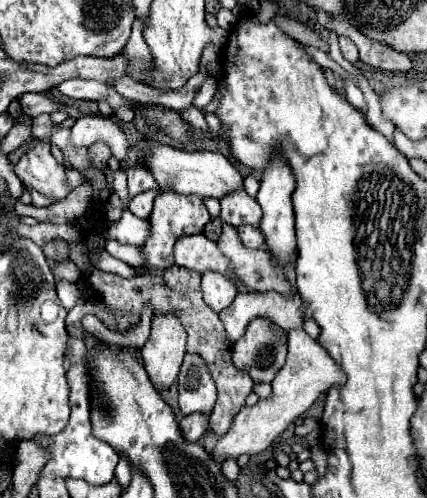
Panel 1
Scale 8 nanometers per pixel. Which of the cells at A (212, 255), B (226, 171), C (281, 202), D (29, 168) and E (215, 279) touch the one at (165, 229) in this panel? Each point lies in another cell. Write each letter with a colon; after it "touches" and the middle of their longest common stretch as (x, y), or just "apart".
A: touches (177, 240)
B: touches (181, 193)
C: apart
D: apart
E: apart

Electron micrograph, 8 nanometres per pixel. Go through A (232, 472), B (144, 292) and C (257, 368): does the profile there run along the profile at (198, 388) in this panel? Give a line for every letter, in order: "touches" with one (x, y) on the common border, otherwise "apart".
A: apart
B: touches (210, 374)
C: apart

